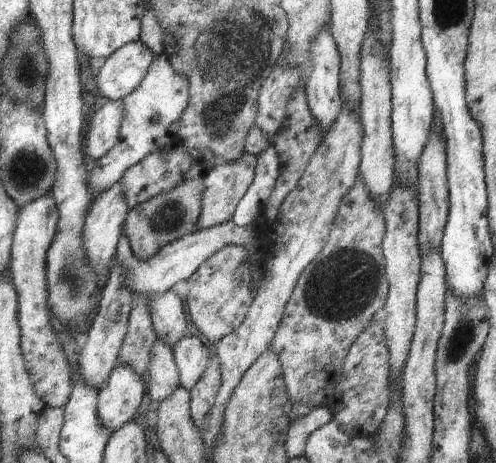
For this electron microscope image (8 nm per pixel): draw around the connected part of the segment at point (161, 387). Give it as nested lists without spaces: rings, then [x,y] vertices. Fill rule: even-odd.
[[[160,339],[153,347],[149,374],[148,394],[152,400],[160,403],[171,398],[173,393],[182,386],[182,375],[175,360],[174,350]]]

